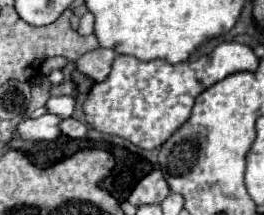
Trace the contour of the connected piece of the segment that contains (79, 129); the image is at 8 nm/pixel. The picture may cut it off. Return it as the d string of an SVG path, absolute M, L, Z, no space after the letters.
M64 119L60 124L61 133L72 139L84 139L88 131L88 125L73 119Z

